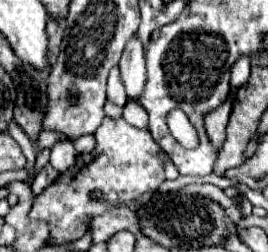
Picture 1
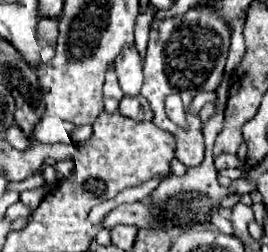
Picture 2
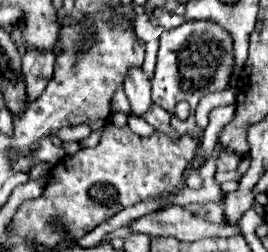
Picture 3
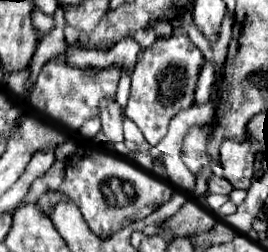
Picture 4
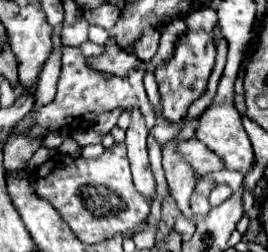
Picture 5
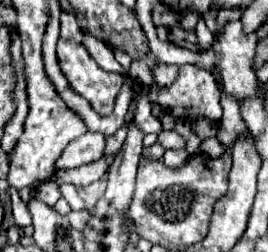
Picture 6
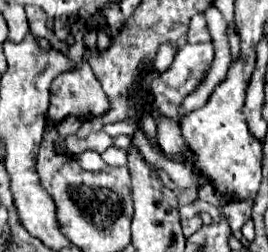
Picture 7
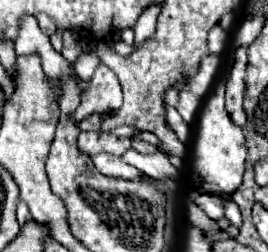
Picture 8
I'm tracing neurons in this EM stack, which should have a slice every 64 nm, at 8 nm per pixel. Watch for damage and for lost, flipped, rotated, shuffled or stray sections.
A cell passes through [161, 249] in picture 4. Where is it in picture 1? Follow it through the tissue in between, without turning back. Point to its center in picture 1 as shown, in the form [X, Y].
[123, 245]

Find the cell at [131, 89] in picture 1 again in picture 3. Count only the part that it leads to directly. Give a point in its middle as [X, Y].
[138, 87]

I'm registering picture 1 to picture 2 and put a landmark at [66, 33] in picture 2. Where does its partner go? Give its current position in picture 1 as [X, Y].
[69, 45]

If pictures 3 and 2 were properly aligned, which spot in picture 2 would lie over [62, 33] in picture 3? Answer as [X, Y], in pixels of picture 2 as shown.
[65, 15]

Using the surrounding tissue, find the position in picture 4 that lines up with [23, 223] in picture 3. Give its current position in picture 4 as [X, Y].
[38, 216]

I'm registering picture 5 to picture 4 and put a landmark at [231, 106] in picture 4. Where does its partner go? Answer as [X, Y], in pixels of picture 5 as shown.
[249, 100]

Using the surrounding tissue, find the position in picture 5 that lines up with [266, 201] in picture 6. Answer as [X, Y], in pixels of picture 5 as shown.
[0, 201]

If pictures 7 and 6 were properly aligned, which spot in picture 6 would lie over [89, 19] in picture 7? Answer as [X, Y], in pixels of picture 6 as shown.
[171, 19]

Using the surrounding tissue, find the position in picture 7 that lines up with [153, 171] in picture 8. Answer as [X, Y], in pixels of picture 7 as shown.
[127, 167]

